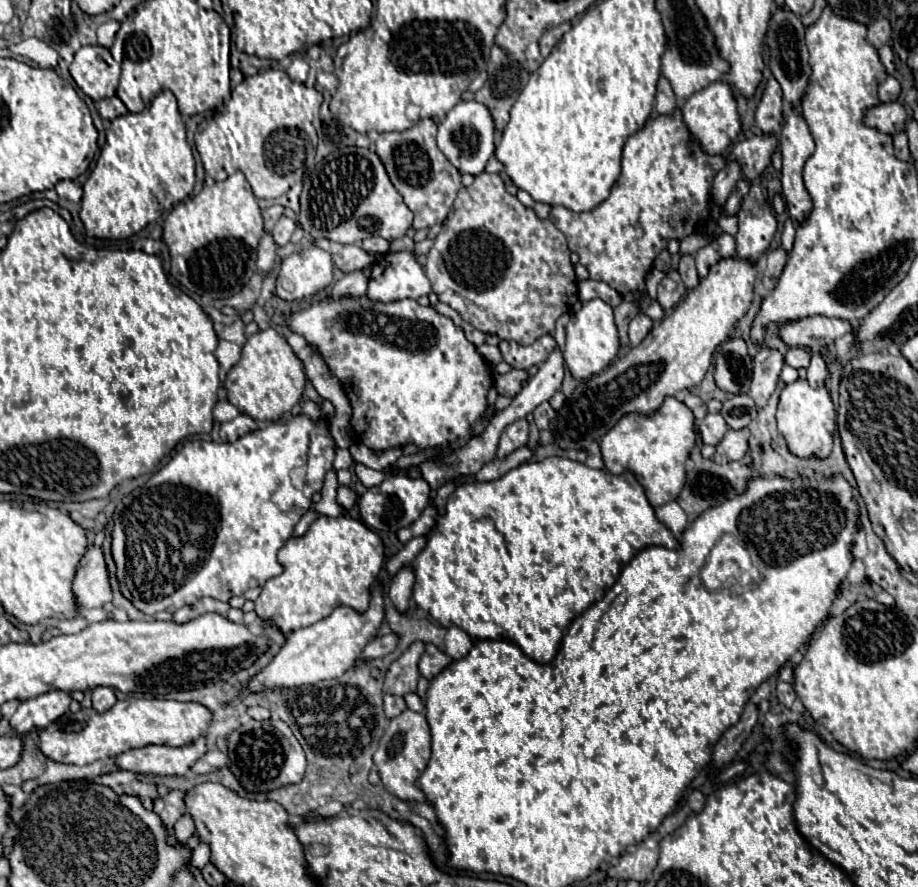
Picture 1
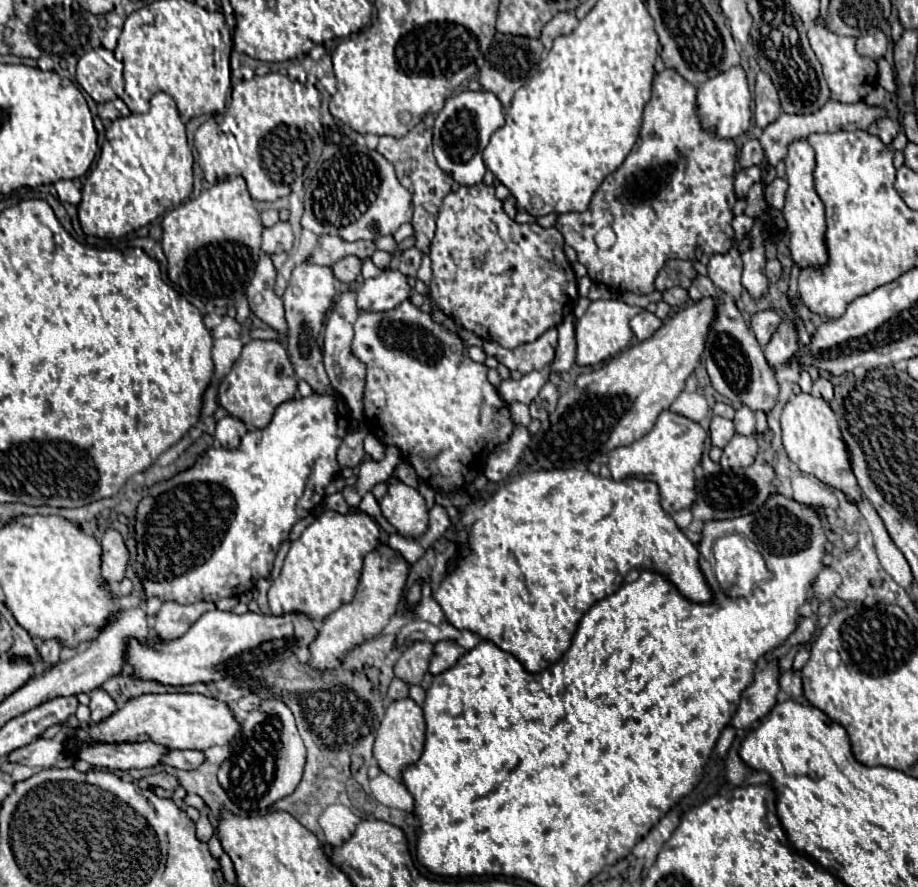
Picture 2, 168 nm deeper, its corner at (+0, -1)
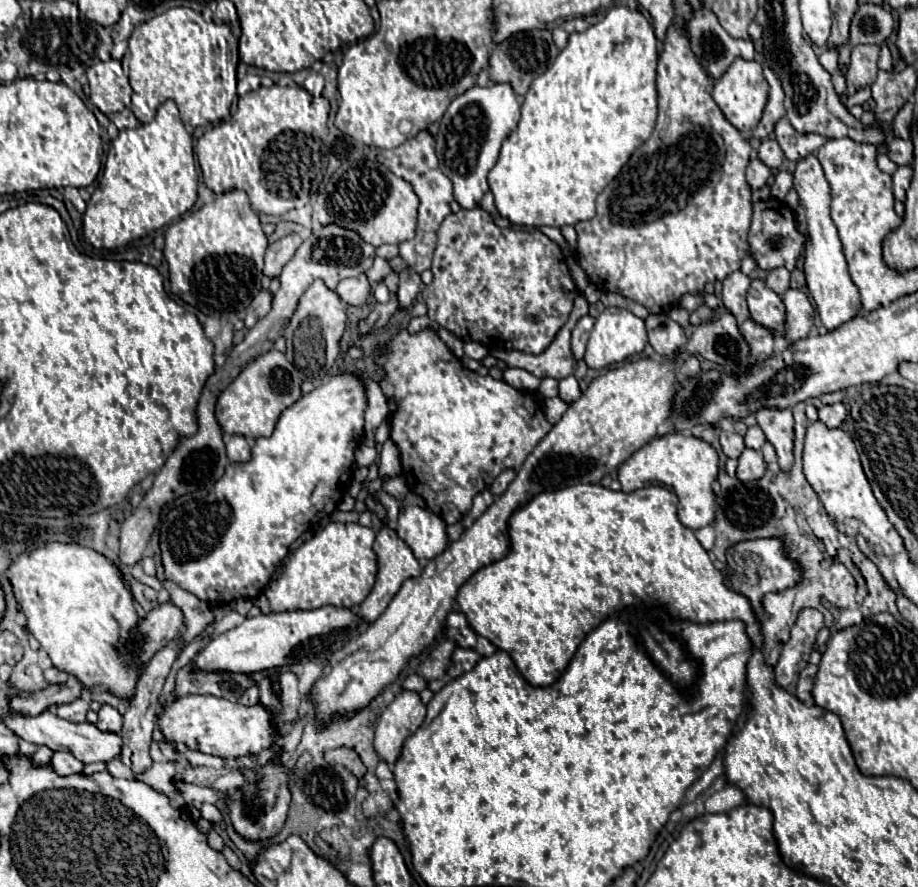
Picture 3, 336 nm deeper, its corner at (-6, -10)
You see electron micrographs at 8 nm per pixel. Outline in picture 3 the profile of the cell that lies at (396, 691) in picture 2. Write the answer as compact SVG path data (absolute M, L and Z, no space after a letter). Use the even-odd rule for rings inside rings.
M411 673L411 675L403 681L403 689L405 689L405 691L415 691L415 693L421 693L425 687L427 687L427 685L425 685L425 681L423 681L417 673Z

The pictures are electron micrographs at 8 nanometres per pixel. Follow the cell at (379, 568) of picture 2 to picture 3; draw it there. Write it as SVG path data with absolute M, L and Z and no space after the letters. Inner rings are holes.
M383 525L381 531L377 533L373 551L377 555L377 567L379 567L379 571L377 571L377 579L375 579L375 585L373 585L371 593L367 595L367 599L357 609L357 617L361 619L361 623L373 623L385 611L385 607L395 597L395 593L401 589L403 581L407 581L409 577L419 577L421 575L421 567L419 567L417 559L413 557L411 549L397 537L395 529L391 529L389 525Z

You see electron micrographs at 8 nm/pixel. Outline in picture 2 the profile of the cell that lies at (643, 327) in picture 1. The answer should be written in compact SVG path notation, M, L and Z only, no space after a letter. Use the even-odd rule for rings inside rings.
M647 310L639 312L639 314L631 320L631 328L633 328L633 332L635 332L635 336L637 336L639 340L651 338L651 336L661 328L661 324L663 324L663 322L661 322L655 314L651 314L651 312L647 312Z

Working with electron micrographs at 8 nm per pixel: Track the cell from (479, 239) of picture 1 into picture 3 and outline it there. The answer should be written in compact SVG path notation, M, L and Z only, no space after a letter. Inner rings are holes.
M479 205L479 207L473 207L473 209L461 209L457 213L449 213L445 217L445 221L441 223L439 231L437 231L437 249L435 249L435 257L433 257L433 281L423 289L423 299L429 307L429 317L431 321L437 321L441 327L445 327L447 331L455 333L459 339L463 341L477 341L481 345L485 345L489 351L495 351L495 349L517 349L517 351L523 351L523 353L541 353L549 347L549 343L553 341L555 333L565 325L565 321L569 319L569 313L573 309L573 301L575 297L579 295L579 289L569 273L569 267L567 267L567 261L565 261L565 255L561 251L561 247L551 241L547 235L543 235L541 231L515 231L515 229L501 229L495 225L493 217Z

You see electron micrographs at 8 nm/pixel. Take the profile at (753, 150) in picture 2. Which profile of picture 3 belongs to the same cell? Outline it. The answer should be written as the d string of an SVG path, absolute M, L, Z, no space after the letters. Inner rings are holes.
M765 139L761 141L761 147L757 151L759 159L769 167L769 169L779 169L781 163L783 163L783 151L781 147L777 145L775 139Z

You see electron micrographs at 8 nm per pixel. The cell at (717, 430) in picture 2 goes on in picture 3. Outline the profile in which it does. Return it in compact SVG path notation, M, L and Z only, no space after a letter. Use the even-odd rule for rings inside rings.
M721 431L719 435L721 439L721 447L723 447L723 453L729 457L729 459L737 459L741 455L741 451L745 449L745 443L743 443L743 437L735 431Z

